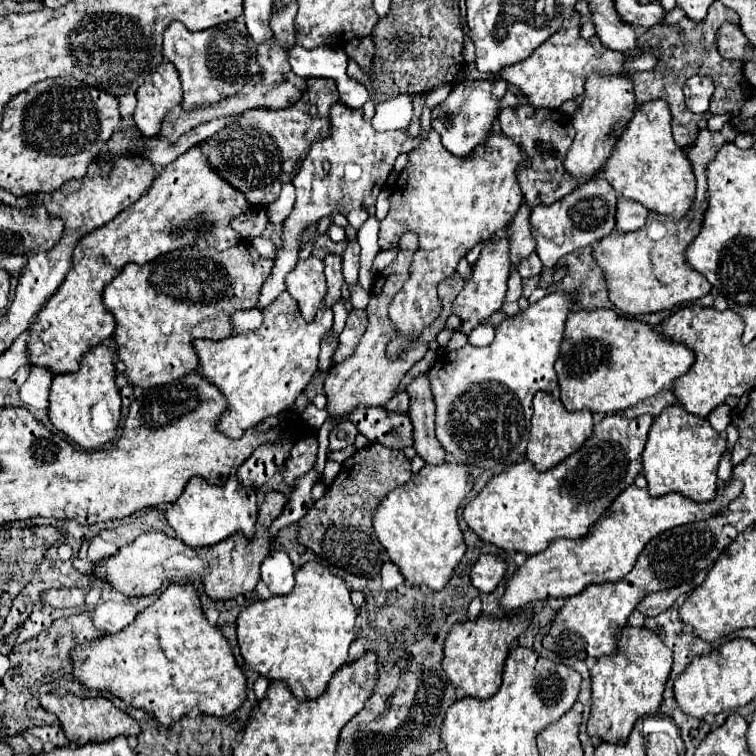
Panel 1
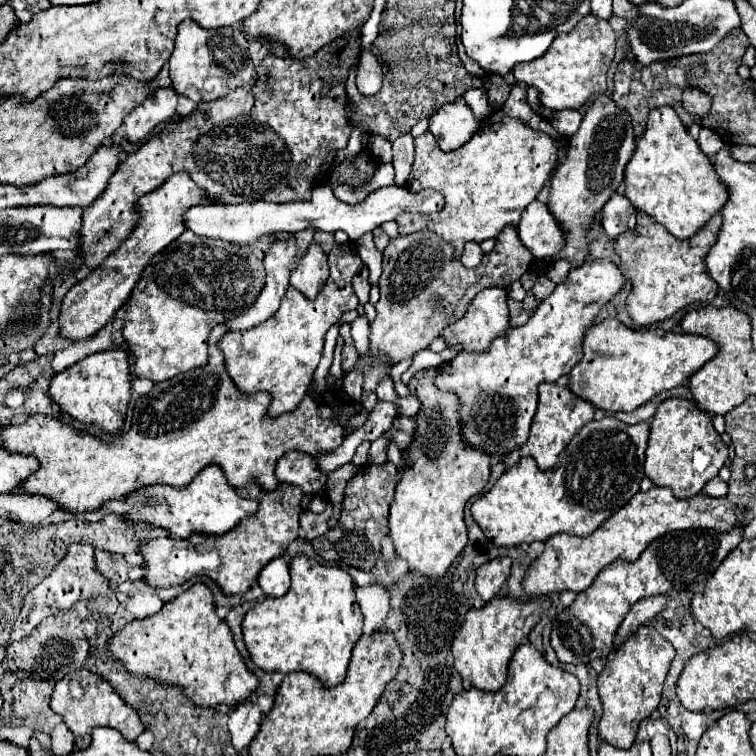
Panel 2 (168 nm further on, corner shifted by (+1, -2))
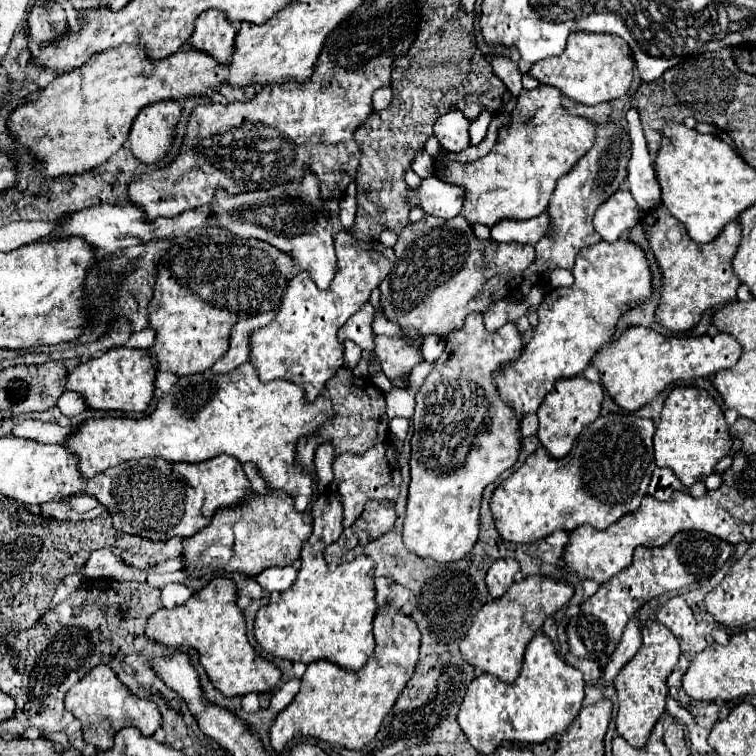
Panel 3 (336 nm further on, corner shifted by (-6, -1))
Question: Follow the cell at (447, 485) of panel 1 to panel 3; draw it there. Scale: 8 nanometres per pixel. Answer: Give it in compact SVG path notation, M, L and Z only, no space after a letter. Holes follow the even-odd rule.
M473 312L465 318L461 330L445 338L443 354L433 362L433 370L417 390L411 438L411 482L403 522L403 544L419 558L431 558L437 564L447 564L469 554L479 536L479 504L483 490L507 468L511 468L519 456L519 420L513 418L513 410L509 410L509 406L497 398L491 374L501 368L501 364L517 358L521 348L523 340L513 322L489 332L483 322L483 312Z

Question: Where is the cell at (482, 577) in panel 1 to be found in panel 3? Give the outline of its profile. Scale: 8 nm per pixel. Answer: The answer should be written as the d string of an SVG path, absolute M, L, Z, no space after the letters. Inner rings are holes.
M499 558L491 564L487 572L487 590L493 598L501 598L515 582L515 574L519 572L519 562L515 558Z

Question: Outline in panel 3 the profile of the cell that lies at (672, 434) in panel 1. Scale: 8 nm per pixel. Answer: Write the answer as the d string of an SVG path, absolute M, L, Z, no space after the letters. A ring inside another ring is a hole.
M677 386L671 390L661 412L653 444L657 466L671 468L683 486L693 486L707 478L733 446L719 404L705 390L695 386Z

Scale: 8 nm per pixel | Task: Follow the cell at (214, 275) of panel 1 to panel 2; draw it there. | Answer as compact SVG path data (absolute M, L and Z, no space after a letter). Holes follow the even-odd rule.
M184 231L170 247L154 255L150 265L142 271L138 285L128 299L128 313L124 319L124 339L130 351L136 355L134 373L152 381L166 381L178 373L202 367L208 363L208 335L214 325L226 323L238 317L246 307L254 305L266 281L264 251L254 245L238 247L220 239L198 237L192 231Z

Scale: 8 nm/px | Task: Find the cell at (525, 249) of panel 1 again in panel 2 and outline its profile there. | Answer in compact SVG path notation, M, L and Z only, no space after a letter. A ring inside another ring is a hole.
M506 227L496 237L496 247L490 253L484 253L484 259L476 269L466 269L460 259L454 259L454 247L438 239L434 231L398 235L396 239L390 239L382 255L380 301L376 303L378 317L370 325L370 359L384 361L386 355L396 363L412 359L418 351L426 349L446 325L466 313L474 295L492 285L508 291L532 263L532 253L522 245L514 227Z

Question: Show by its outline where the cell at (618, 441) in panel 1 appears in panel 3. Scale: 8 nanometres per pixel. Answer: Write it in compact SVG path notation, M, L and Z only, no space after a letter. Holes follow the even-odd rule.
M611 414L607 418L599 416L589 424L565 458L555 460L543 448L535 450L525 464L493 492L491 514L501 538L529 544L555 530L571 532L583 524L605 530L621 516L637 510L655 470L653 432L653 420L631 414L619 418Z

